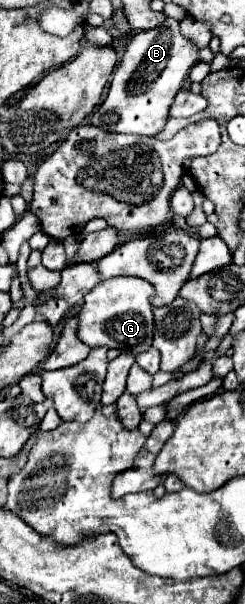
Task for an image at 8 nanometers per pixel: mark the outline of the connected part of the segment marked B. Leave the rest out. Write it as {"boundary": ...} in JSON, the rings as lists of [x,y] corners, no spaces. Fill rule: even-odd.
{"boundary":[[[169,21],[171,27],[167,27],[165,23],[157,29],[135,33],[127,41],[121,65],[113,73],[107,101],[103,101],[91,117],[91,123],[95,127],[109,133],[135,133],[149,137],[163,131],[169,117],[169,107],[181,87],[181,81],[199,61],[199,49],[179,33],[179,21]],[[109,113],[117,113],[117,121],[111,121]]]}

